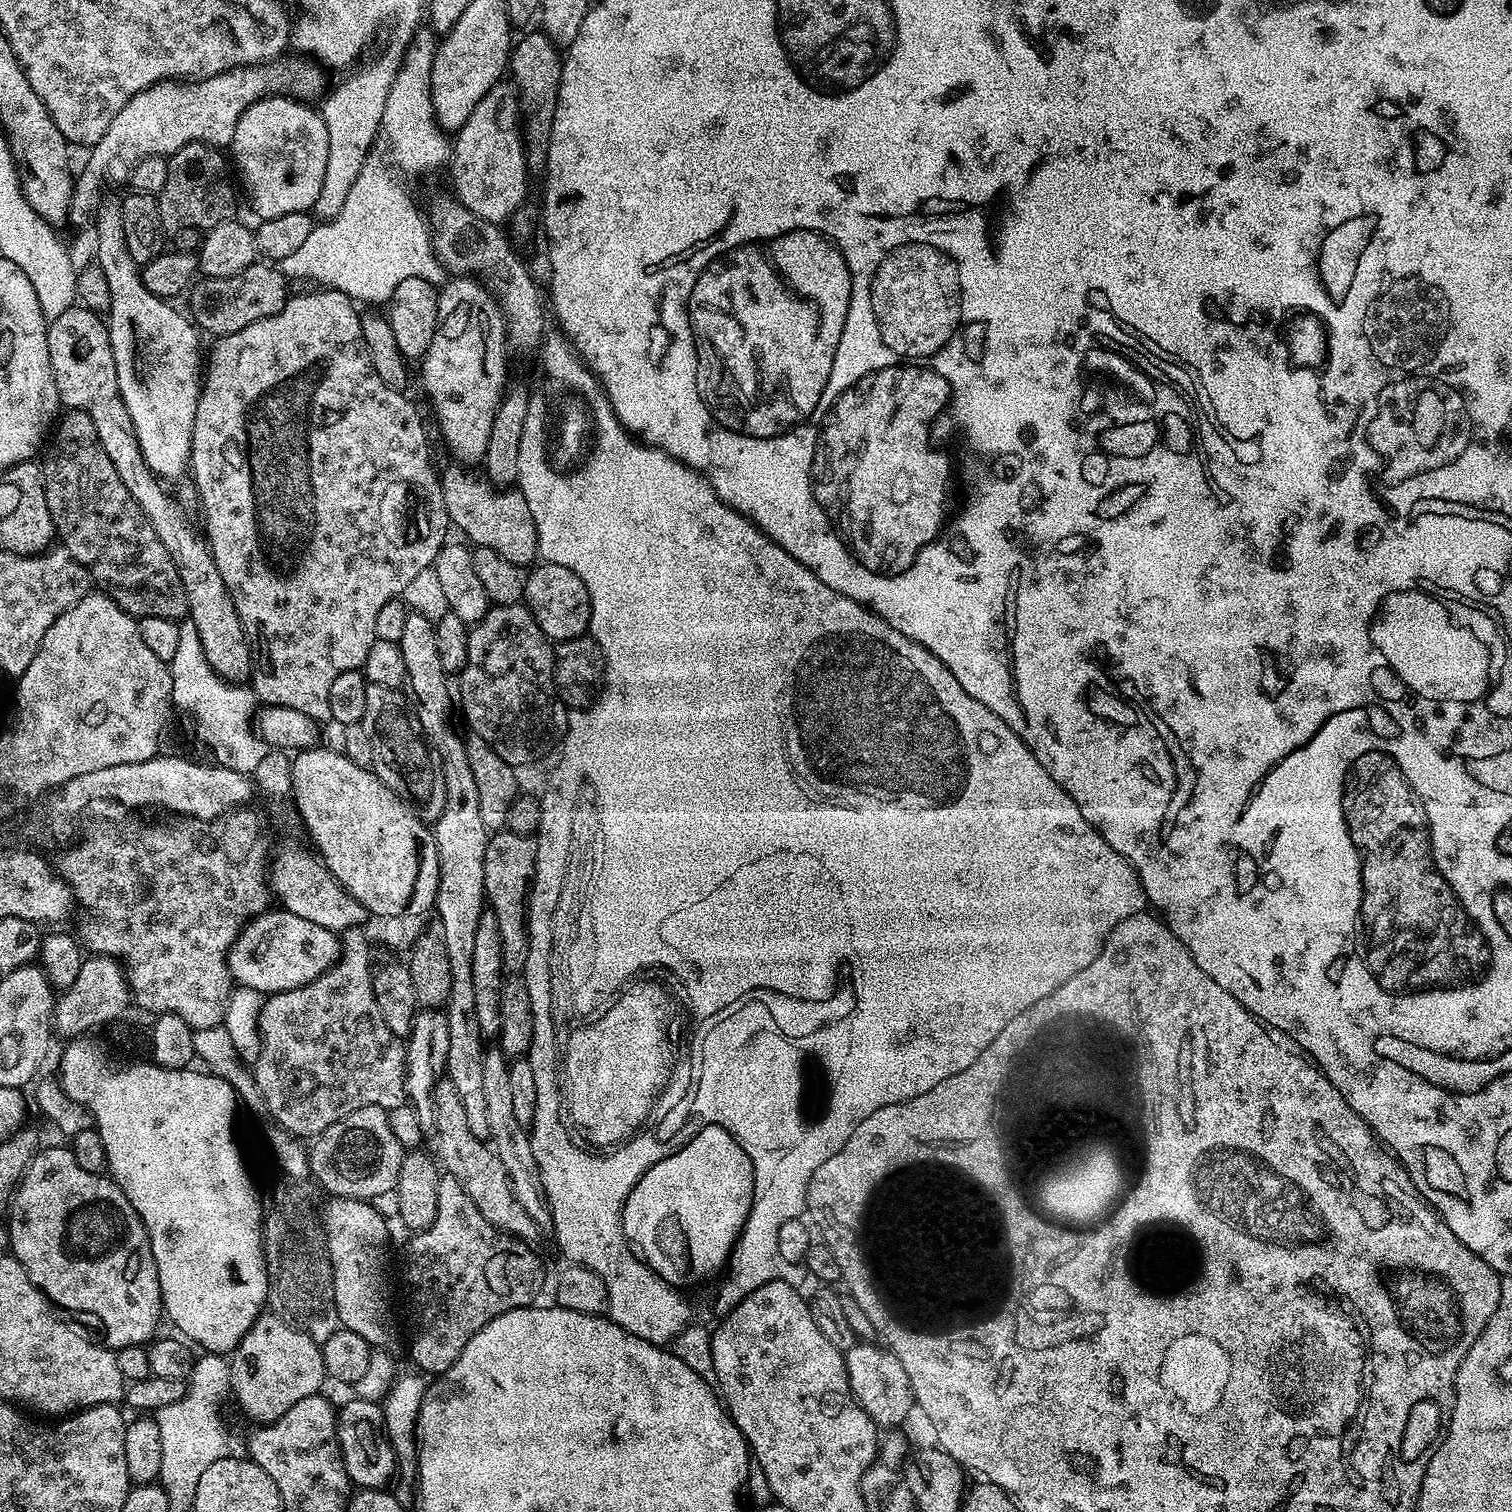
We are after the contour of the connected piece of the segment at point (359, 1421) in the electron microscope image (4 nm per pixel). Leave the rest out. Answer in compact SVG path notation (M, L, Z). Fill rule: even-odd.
M349 1398L344 1405L339 1405L336 1413L336 1443L340 1446L340 1456L344 1459L348 1479L357 1489L387 1489L393 1483L397 1475L396 1454L384 1432L384 1409L377 1401Z

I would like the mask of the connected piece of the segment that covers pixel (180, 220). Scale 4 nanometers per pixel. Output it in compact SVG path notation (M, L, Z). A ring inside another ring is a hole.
M187 144L182 146L182 150L167 157L166 186L162 186L158 194L165 233L171 234L183 228L203 229L209 222L217 224L237 215L233 173L225 153L223 156L220 152L223 151L211 144Z

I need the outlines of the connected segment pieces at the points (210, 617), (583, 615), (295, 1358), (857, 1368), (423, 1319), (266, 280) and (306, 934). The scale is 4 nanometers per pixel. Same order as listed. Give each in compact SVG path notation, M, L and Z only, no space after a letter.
M70 307L50 320L48 349L61 405L68 410L77 408L90 414L94 430L98 430L102 450L106 450L110 462L114 462L114 470L118 470L122 486L130 490L134 502L138 502L142 514L146 514L150 526L154 526L154 534L158 534L162 546L166 546L166 554L170 554L174 562L178 578L182 578L188 616L194 630L198 630L206 662L210 662L210 666L223 680L247 681L254 671L254 652L249 645L248 635L244 633L238 610L234 610L226 582L222 582L222 574L218 574L218 566L205 537L198 536L191 528L179 504L164 492L160 485L163 483L142 458L134 422L130 422L130 410L126 410L126 402L122 402L122 394L118 390L118 370L114 366L107 323L89 308Z
M547 562L535 565L525 577L523 601L549 641L573 640L589 629L591 608L588 591L585 583L568 567Z
M262 1314L250 1326L250 1330L238 1342L238 1346L230 1353L232 1365L232 1391L231 1395L236 1396L240 1408L252 1420L257 1420L257 1425L273 1424L290 1406L302 1402L302 1398L310 1398L321 1391L320 1388L326 1384L326 1373L324 1371L324 1353L321 1345L311 1340L305 1332L299 1332L294 1326L290 1326L280 1316Z
M857 1342L844 1352L844 1365L850 1382L850 1390L856 1401L870 1414L870 1418L881 1429L892 1430L914 1412L914 1397L910 1378L902 1370L902 1362L887 1347L876 1342Z
M444 1174L438 1182L438 1214L424 1232L417 1232L408 1244L408 1280L412 1283L412 1300L416 1303L416 1337L412 1340L412 1360L421 1373L439 1374L462 1354L466 1342L486 1326L498 1314L506 1314L515 1308L526 1308L540 1292L544 1284L544 1268L536 1257L531 1243L500 1231L474 1206L464 1193L458 1178Z
M257 262L233 276L226 278L213 276L203 282L205 284L197 283L191 289L192 312L190 311L190 316L205 333L208 331L212 338L238 334L238 330L262 318L270 318L278 314L290 298L289 281L279 267L268 262Z
M265 910L249 920L228 952L228 971L232 973L233 981L261 994L294 990L317 980L339 961L342 951L337 933L329 928L314 926L314 922L298 918L298 914L272 911Z

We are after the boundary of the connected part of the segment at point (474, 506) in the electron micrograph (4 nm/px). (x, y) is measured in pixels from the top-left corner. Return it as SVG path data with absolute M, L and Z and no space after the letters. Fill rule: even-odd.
M455 467L446 469L439 477L440 485L444 487L449 521L455 527L457 524L475 547L494 550L494 554L502 554L502 558L506 558L506 562L511 564L531 565L538 556L536 527L523 492L495 490L487 479L479 475L467 476L461 467Z

